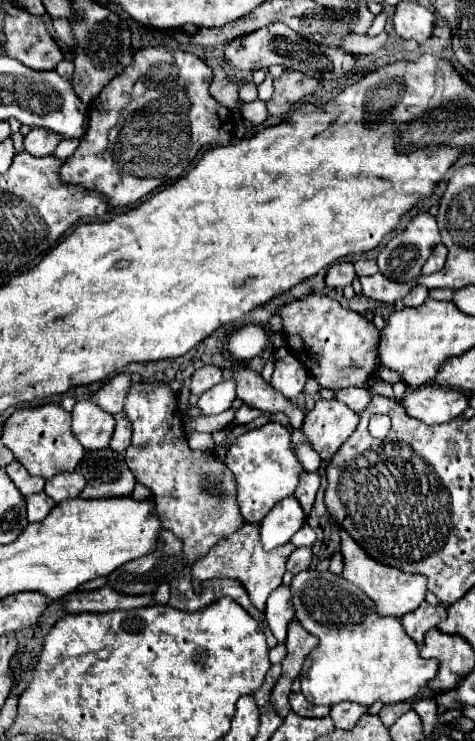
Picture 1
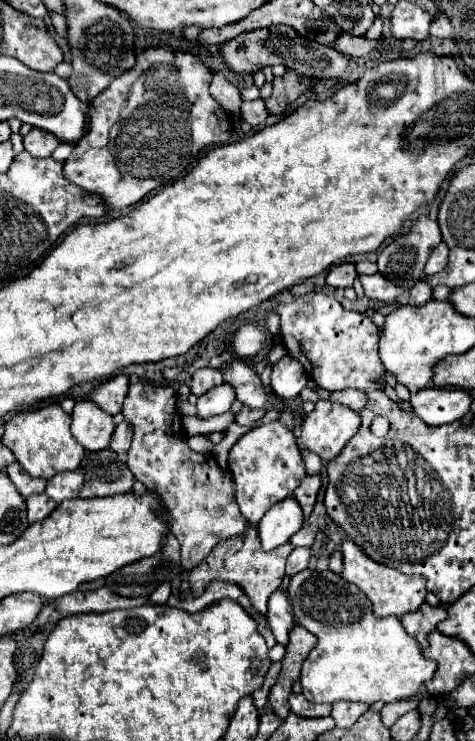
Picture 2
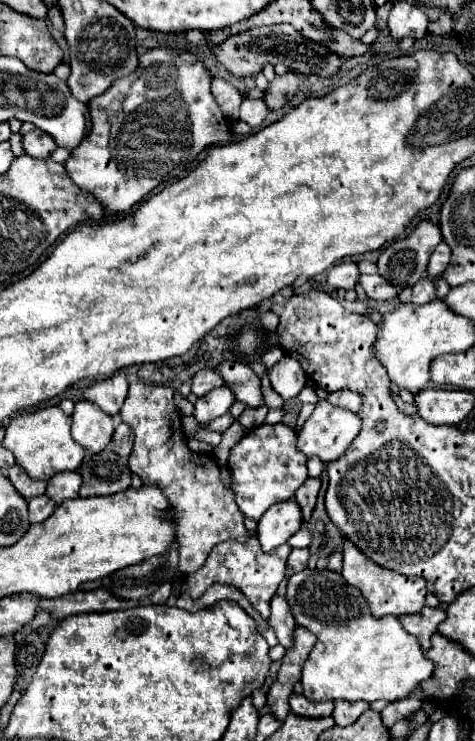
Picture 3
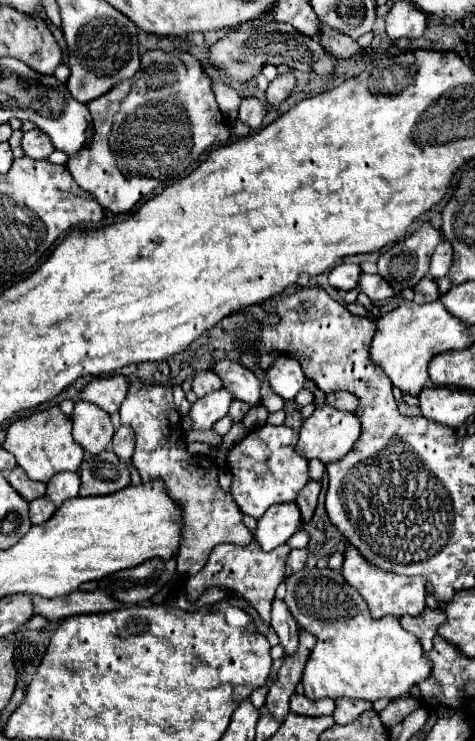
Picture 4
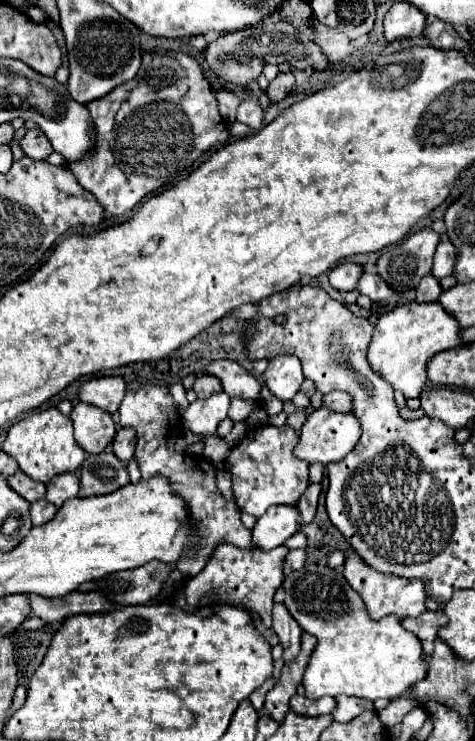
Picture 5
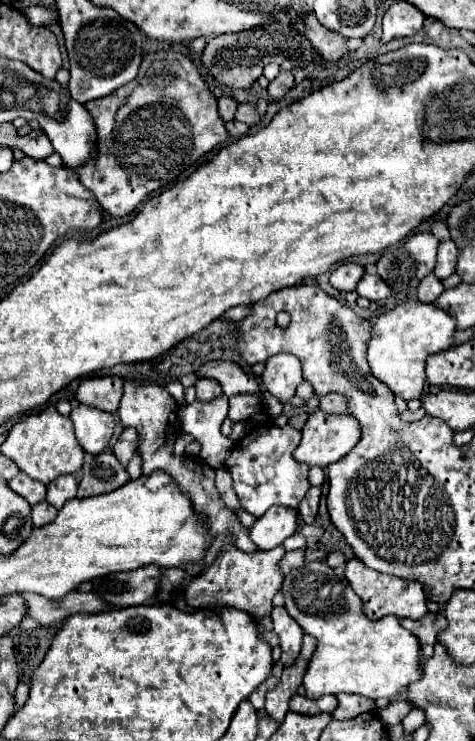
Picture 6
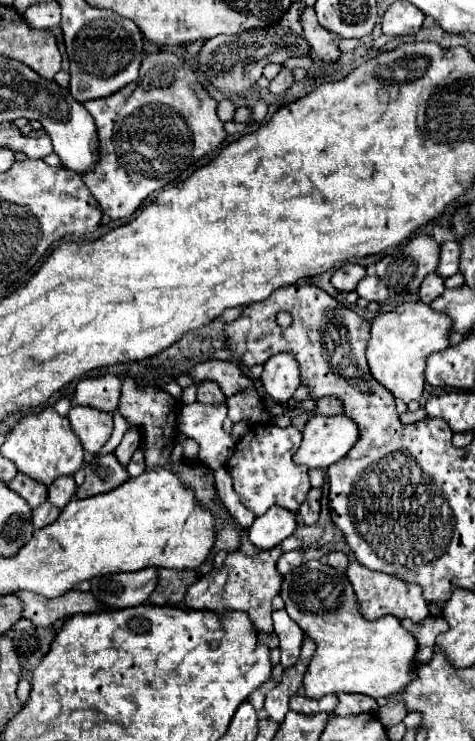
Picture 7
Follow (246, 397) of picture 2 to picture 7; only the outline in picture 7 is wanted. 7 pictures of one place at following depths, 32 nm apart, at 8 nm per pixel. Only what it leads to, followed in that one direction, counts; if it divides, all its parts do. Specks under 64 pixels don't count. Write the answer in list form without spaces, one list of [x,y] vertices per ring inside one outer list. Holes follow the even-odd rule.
[[[208,360],[208,362],[196,364],[188,374],[198,384],[200,382],[216,382],[226,396],[232,396],[236,392],[242,392],[242,390],[248,390],[254,386],[252,380],[248,376],[244,376],[244,372],[232,362]]]

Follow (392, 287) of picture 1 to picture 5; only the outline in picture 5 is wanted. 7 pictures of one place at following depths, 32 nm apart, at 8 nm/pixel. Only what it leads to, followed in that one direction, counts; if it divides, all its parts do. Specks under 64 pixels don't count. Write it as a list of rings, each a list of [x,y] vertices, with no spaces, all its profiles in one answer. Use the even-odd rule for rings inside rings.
[[[362,274],[360,282],[358,282],[358,292],[368,296],[372,302],[386,300],[392,294],[388,284],[384,284],[384,280],[380,280],[378,274]]]

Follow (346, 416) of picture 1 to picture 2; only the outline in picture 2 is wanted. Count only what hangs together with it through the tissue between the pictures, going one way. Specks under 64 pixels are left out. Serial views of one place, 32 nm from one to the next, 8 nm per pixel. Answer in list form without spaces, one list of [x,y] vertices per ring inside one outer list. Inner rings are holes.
[[[316,402],[314,412],[302,424],[298,448],[318,454],[324,462],[334,460],[350,438],[360,430],[360,416],[332,402]]]

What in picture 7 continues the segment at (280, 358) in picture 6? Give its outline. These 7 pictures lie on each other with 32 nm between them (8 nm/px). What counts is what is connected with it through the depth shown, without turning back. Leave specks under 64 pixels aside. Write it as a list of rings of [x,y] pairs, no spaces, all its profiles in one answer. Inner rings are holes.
[[[276,354],[264,364],[264,372],[260,376],[264,390],[278,402],[286,404],[296,388],[300,386],[300,374],[296,368],[296,360],[288,354]]]

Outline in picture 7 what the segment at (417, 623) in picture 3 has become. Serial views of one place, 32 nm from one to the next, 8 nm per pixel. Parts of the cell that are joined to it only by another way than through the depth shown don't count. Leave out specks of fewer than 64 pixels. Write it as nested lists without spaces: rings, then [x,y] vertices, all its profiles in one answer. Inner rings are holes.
[[[428,616],[428,620],[422,620],[420,624],[412,624],[412,620],[402,620],[402,626],[410,630],[410,634],[418,642],[418,650],[416,650],[418,664],[428,664],[428,660],[434,654],[436,636],[448,630],[448,624],[442,616]]]

